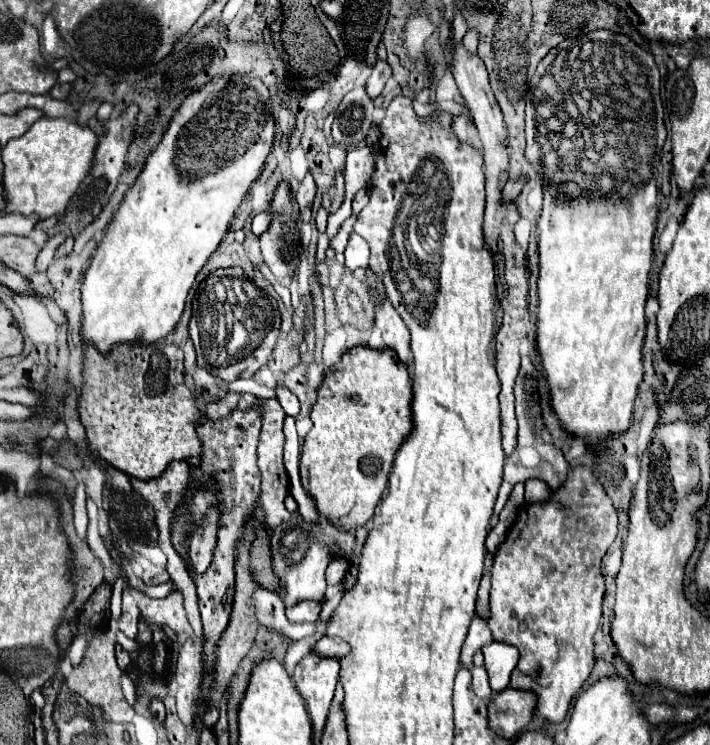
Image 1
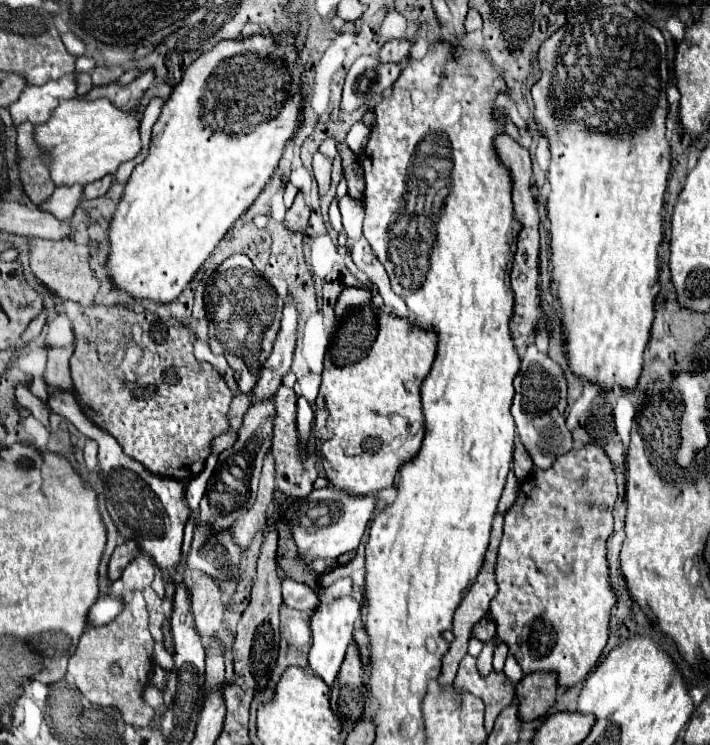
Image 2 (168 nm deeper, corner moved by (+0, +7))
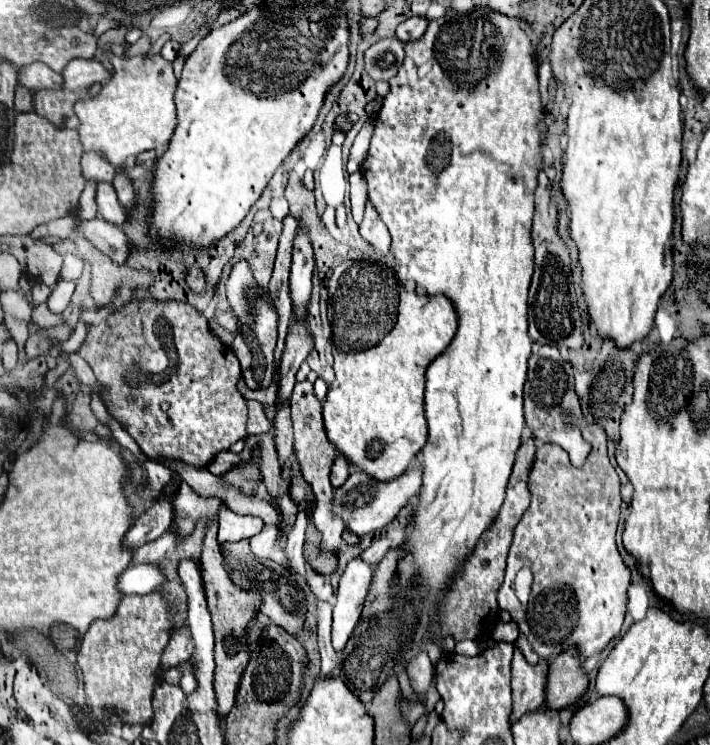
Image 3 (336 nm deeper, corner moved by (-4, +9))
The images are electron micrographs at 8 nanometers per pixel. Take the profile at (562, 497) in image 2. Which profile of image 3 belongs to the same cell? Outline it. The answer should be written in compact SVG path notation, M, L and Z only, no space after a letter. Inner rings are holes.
M589 423L583 427L583 437L587 435L591 437L593 449L583 467L573 467L569 463L567 451L563 451L559 445L537 443L537 455L529 479L531 505L515 527L515 539L507 559L505 581L499 589L501 609L511 613L511 619L519 625L519 631L527 635L531 647L539 653L539 657L547 659L563 653L571 645L577 645L585 659L603 651L603 647L619 635L627 609L627 589L631 583L631 571L615 545L615 529L619 523L619 507L621 507L621 493L619 493L621 481L607 457L605 429L597 423ZM525 565L533 569L533 583L529 603L523 607L515 597L513 581L517 571Z

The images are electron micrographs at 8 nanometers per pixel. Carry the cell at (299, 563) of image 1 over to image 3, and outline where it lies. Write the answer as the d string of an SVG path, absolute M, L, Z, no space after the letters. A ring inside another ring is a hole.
M413 463L403 475L399 475L391 481L379 483L377 479L371 479L371 475L359 471L359 469L351 469L351 475L345 481L345 485L335 491L333 511L345 521L345 527L351 529L355 535L365 535L365 533L383 529L397 517L397 513L409 503L411 497L419 495L421 475L423 475L421 471L423 471L423 467L419 463Z

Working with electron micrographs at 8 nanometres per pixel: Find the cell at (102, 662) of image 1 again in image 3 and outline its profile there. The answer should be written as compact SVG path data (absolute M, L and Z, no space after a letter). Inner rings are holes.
M159 591L147 593L147 595L127 595L115 617L103 621L95 621L91 623L89 631L83 637L81 643L81 651L77 653L77 663L83 671L83 681L85 681L85 693L89 697L89 705L93 709L101 709L107 707L111 711L115 711L123 723L137 723L137 725L145 725L151 721L153 717L153 689L159 681L159 667L161 667L161 655L165 645L171 639L171 631L173 631L173 615L169 613L171 603L167 601L167 597Z

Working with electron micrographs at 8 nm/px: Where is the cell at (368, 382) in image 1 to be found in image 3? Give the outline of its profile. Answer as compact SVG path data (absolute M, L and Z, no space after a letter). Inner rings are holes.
M367 259L339 261L333 267L327 289L329 305L333 309L331 327L335 345L335 381L329 385L323 403L327 437L357 469L379 481L393 479L411 465L415 455L427 443L427 419L423 407L425 369L455 337L455 307L445 295L419 295L417 291L407 291L391 267Z

